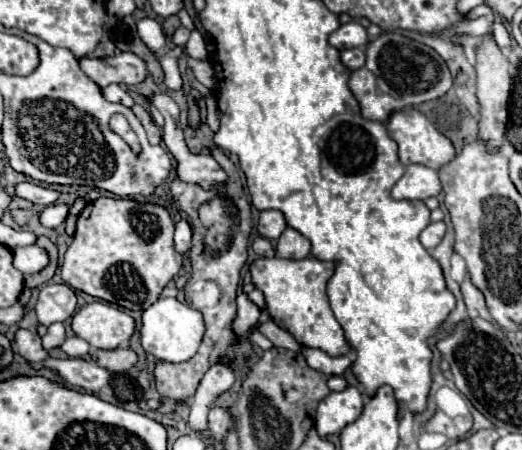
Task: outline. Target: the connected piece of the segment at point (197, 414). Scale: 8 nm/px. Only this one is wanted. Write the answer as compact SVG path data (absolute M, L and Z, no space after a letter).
M223 362L213 364L205 372L205 376L203 376L193 400L191 400L189 426L193 430L207 428L207 414L209 414L209 408L211 408L215 396L219 396L221 392L229 390L233 386L235 378L237 378L237 372L233 370L233 366L231 364L223 364Z

